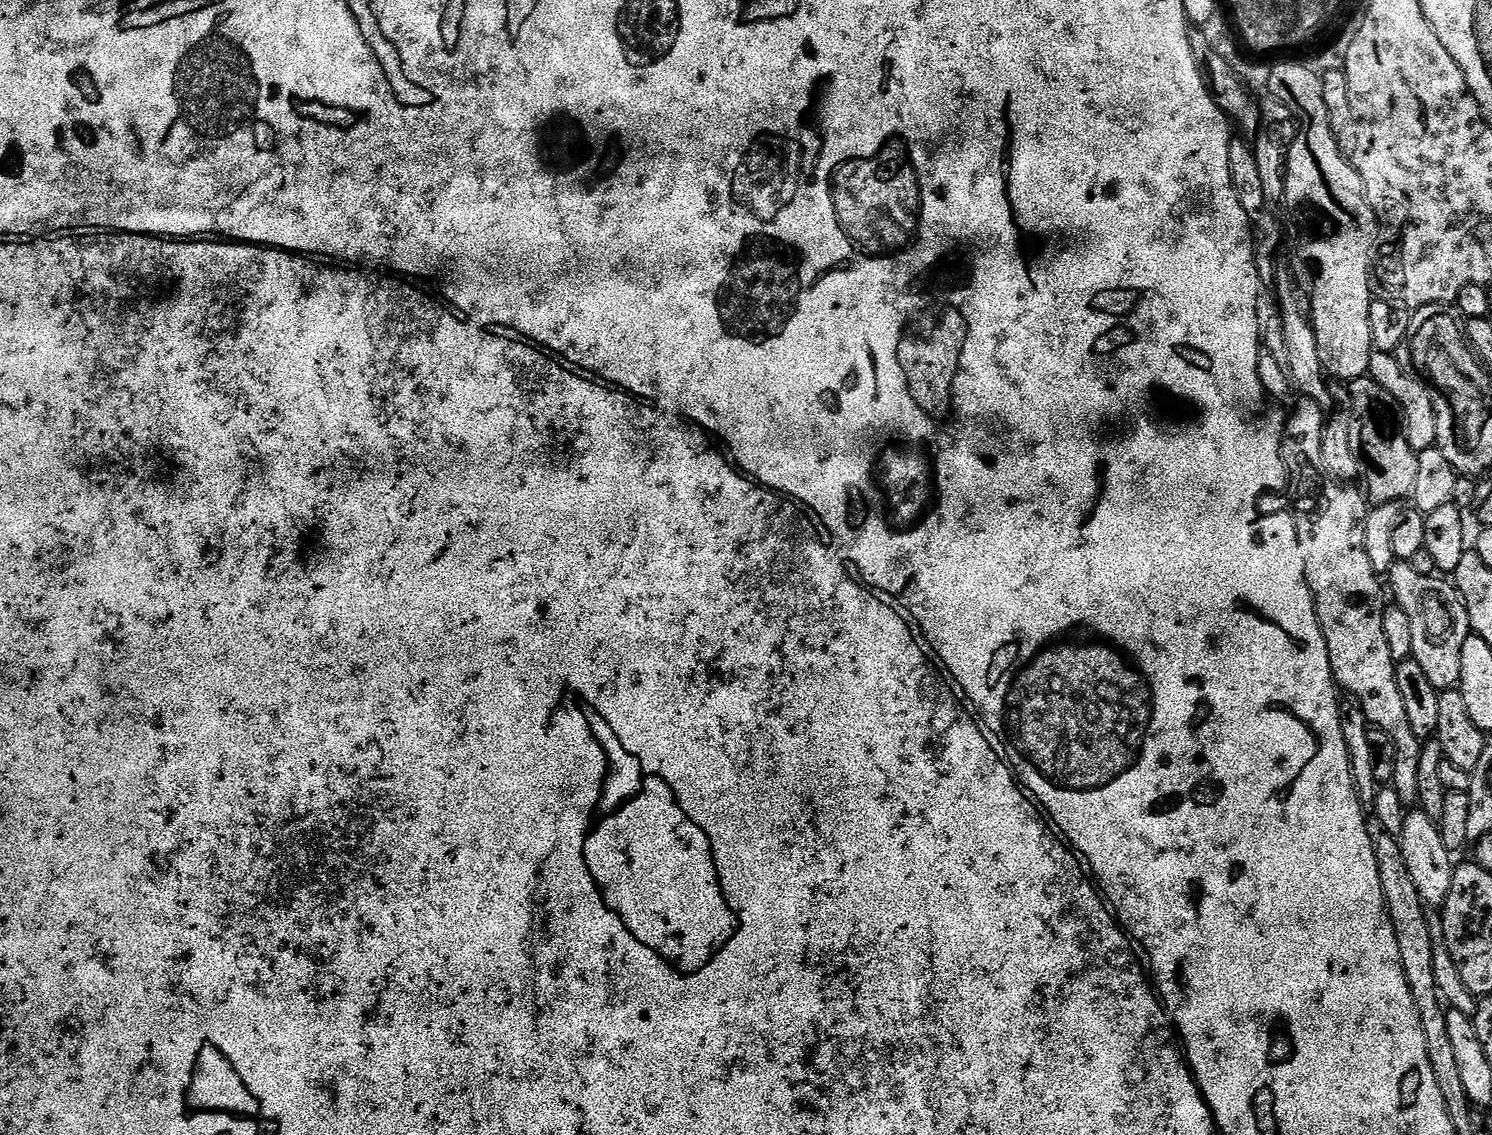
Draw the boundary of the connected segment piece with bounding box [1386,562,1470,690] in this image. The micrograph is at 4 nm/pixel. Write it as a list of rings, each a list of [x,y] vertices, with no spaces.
[[[1409,562],[1393,564],[1392,571],[1387,573],[1386,580],[1392,583],[1392,596],[1395,607],[1406,610],[1406,618],[1410,618],[1412,643],[1411,659],[1422,666],[1426,678],[1430,678],[1430,686],[1437,690],[1452,690],[1460,683],[1462,674],[1462,646],[1470,635],[1468,611],[1460,593],[1451,583],[1448,584],[1439,575],[1427,576],[1418,574]]]

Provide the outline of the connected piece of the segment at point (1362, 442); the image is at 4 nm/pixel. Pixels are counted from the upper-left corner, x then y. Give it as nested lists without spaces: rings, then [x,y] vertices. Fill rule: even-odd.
[[[1367,375],[1347,385],[1352,395],[1352,412],[1360,416],[1349,423],[1350,440],[1359,464],[1359,475],[1364,480],[1363,491],[1373,505],[1395,504],[1411,497],[1418,478],[1418,454],[1408,445],[1403,431],[1388,415],[1394,412],[1396,400]]]

